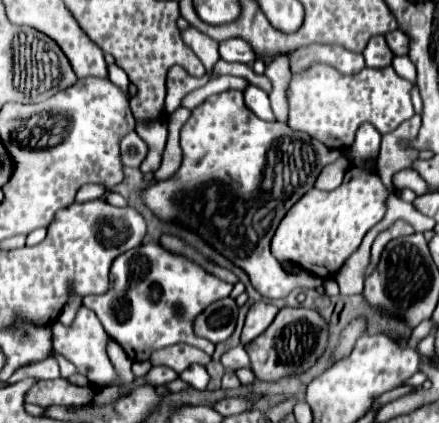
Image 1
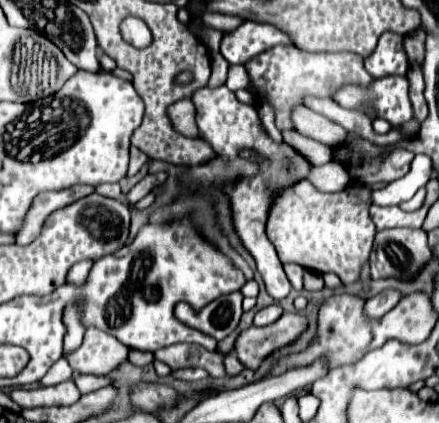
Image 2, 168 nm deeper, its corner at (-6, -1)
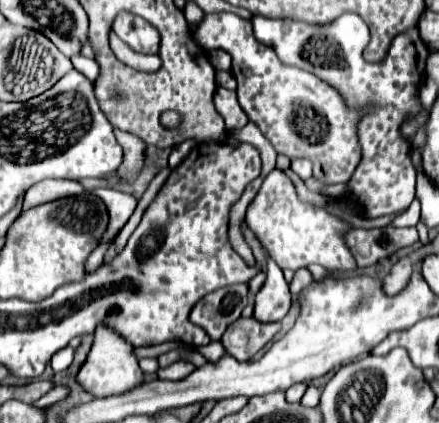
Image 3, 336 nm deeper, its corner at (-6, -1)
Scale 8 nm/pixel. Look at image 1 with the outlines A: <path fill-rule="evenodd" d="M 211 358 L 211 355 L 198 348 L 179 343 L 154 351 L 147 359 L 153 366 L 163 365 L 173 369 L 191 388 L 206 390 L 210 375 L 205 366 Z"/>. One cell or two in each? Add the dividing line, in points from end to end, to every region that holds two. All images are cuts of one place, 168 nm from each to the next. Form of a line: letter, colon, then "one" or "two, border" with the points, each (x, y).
A: two, border (204, 366), (200, 363), (192, 363), (177, 374)

